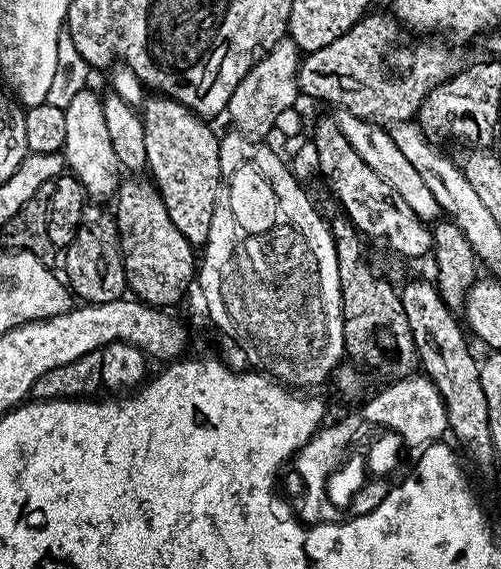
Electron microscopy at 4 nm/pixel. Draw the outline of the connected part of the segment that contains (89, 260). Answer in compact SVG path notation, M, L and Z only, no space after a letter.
M86 204L83 211L83 219L79 223L79 231L75 231L75 239L71 239L71 243L64 246L63 249L63 261L65 257L64 280L67 282L74 298L81 297L77 299L91 305L102 305L103 303L120 301L127 293L125 264L121 258L121 240L119 239L119 231L117 230L117 218L110 210L108 213L101 205L104 204Z

